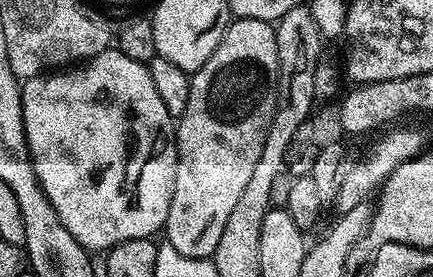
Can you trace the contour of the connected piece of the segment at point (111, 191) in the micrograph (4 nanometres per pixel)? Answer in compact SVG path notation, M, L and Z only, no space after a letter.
M115 47L103 49L98 56L91 58L83 67L72 67L67 71L52 71L47 75L27 78L20 90L20 106L22 107L28 153L32 156L38 183L42 187L42 191L46 191L54 211L58 211L66 231L70 231L70 235L74 235L74 239L78 239L81 247L89 251L95 251L95 249L107 251L126 239L152 237L163 230L170 211L170 203L174 199L176 130L173 117L166 111L162 99L158 99L158 90L155 89L154 82L150 79L150 71L145 62L130 59L130 55L122 55L122 51Z

